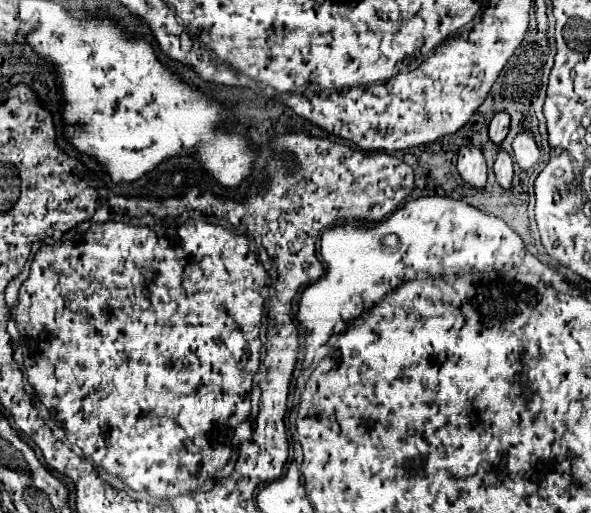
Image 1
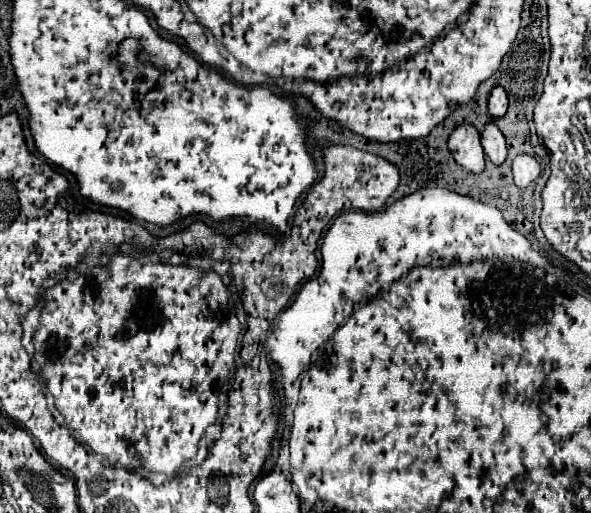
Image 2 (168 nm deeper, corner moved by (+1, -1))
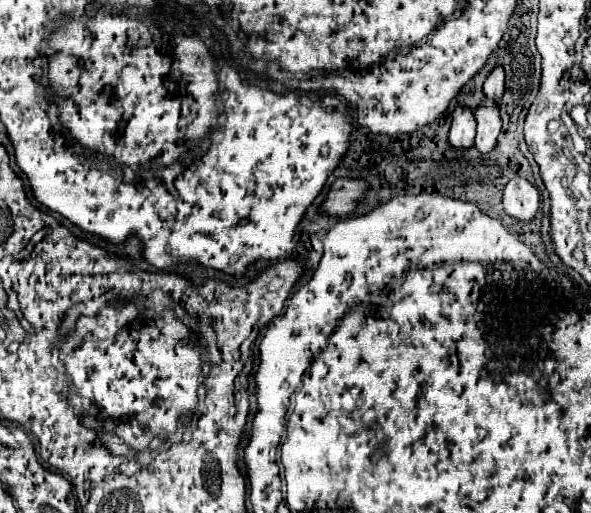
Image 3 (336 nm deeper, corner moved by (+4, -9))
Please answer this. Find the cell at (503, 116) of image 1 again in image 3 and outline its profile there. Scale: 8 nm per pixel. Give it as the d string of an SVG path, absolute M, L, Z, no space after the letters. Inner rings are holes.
M494 66L494 70L484 80L484 94L496 102L502 98L504 94L504 68L502 66Z

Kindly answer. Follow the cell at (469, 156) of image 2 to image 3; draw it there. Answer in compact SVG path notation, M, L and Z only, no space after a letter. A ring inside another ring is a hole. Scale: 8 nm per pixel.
M456 104L452 112L452 128L450 128L450 144L458 150L468 148L474 144L474 132L476 132L476 120L468 106Z

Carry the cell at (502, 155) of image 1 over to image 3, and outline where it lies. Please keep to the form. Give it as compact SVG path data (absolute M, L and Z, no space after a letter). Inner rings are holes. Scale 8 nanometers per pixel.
M484 98L484 102L480 102L480 106L474 112L474 118L478 122L474 144L480 150L480 154L488 154L496 146L496 138L498 138L500 128L502 128L498 102Z

